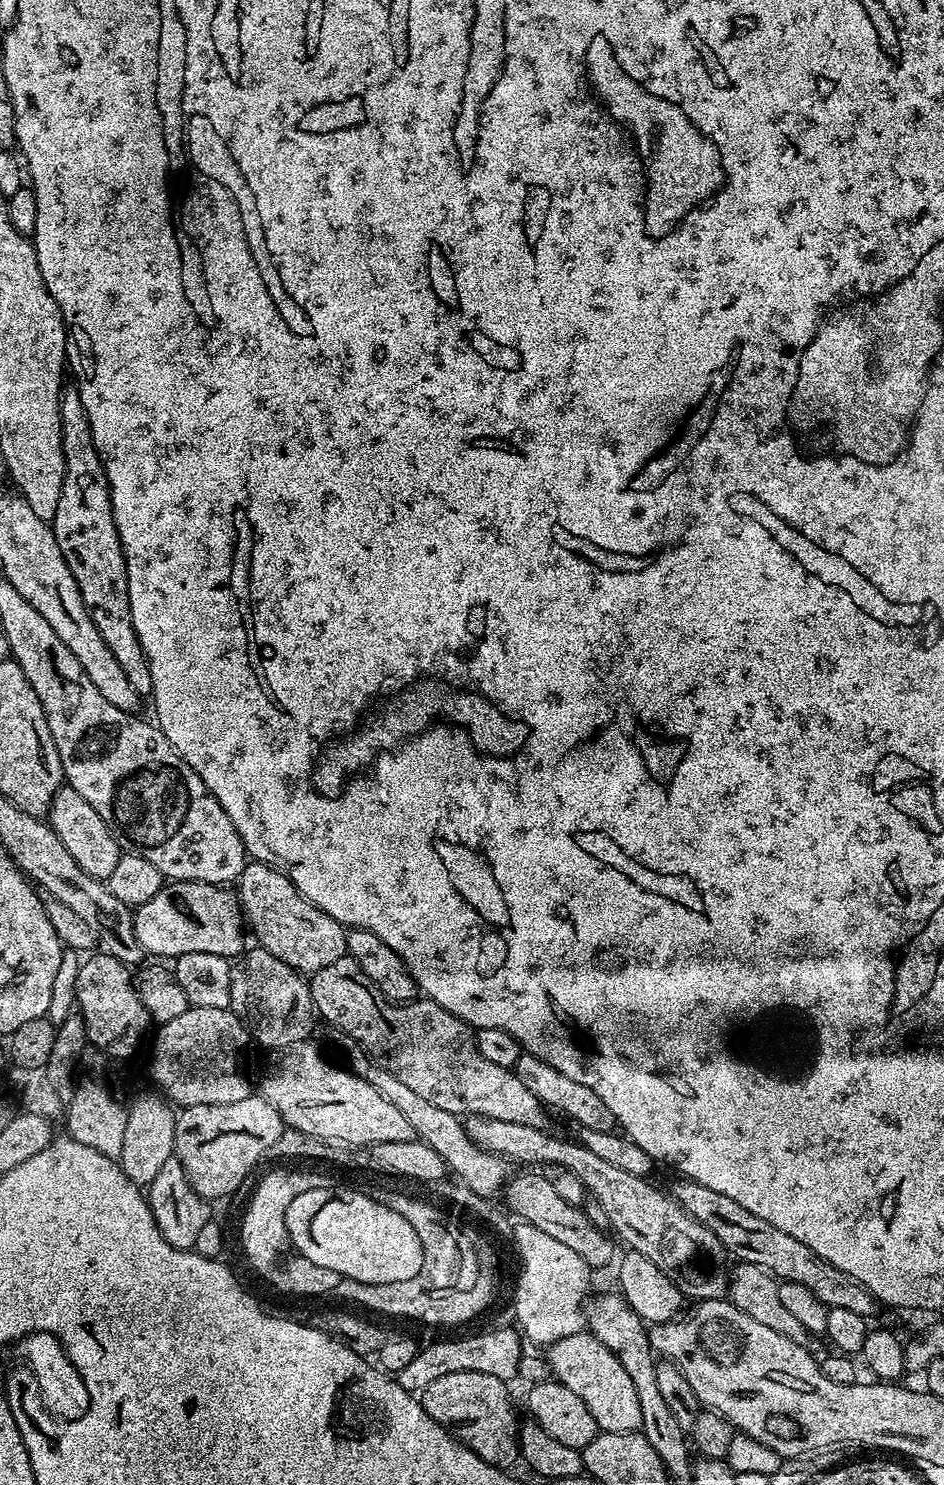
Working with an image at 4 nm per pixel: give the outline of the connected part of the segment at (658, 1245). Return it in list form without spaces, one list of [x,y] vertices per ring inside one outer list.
[[[469,1116],[464,1120],[468,1137],[479,1148],[503,1156],[513,1165],[536,1166],[548,1164],[552,1168],[570,1170],[582,1182],[585,1193],[591,1194],[609,1218],[610,1229],[621,1241],[628,1243],[631,1251],[645,1256],[658,1270],[662,1270],[675,1284],[679,1284],[685,1297],[693,1301],[719,1300],[728,1296],[730,1283],[730,1257],[722,1242],[702,1226],[667,1191],[655,1188],[651,1179],[626,1174],[618,1166],[595,1156],[575,1139],[562,1140],[551,1136],[544,1128],[521,1126],[516,1122],[498,1122],[498,1118]]]

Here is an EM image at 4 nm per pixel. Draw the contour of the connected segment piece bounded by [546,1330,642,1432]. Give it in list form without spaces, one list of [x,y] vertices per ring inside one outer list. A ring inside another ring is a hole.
[[[585,1330],[574,1334],[570,1338],[562,1338],[557,1344],[547,1345],[546,1359],[551,1375],[559,1380],[566,1390],[574,1390],[582,1402],[586,1402],[586,1407],[590,1409],[590,1414],[594,1414],[594,1422],[601,1432],[635,1432],[642,1422],[642,1410],[638,1407],[638,1390],[634,1390],[634,1382],[630,1382],[630,1374],[622,1370],[622,1362],[598,1338],[591,1332]]]

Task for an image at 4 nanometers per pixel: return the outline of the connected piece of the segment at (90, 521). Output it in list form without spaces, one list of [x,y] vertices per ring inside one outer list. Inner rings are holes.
[[[65,387],[60,397],[60,417],[62,418],[62,446],[64,447],[64,481],[62,482],[62,498],[58,498],[58,510],[54,510],[54,518],[50,522],[52,533],[58,542],[58,550],[62,550],[62,558],[66,566],[70,566],[70,574],[74,574],[78,582],[82,602],[86,602],[86,610],[94,626],[98,626],[98,634],[102,634],[102,642],[110,646],[110,654],[114,654],[118,666],[122,666],[126,678],[130,681],[130,686],[138,690],[141,698],[148,698],[152,695],[150,666],[138,642],[138,634],[134,630],[134,618],[130,618],[130,590],[126,574],[126,558],[114,522],[108,479],[104,473],[98,450],[94,446],[94,434],[90,434],[90,422],[82,406],[79,387]]]

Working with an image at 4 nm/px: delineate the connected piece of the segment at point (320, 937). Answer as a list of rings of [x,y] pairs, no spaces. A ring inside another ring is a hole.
[[[249,862],[244,865],[238,881],[238,895],[244,909],[250,932],[256,935],[255,943],[274,958],[282,958],[301,974],[311,974],[338,962],[346,955],[347,936],[345,925],[339,924],[330,914],[314,906],[296,889],[285,872],[268,864]],[[240,887],[240,888],[239,888]]]

